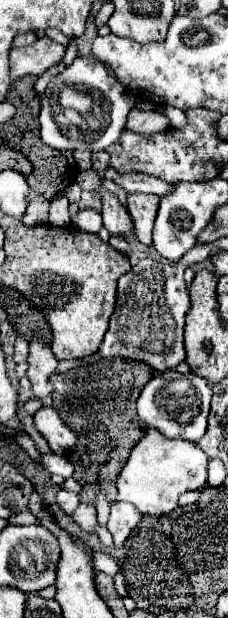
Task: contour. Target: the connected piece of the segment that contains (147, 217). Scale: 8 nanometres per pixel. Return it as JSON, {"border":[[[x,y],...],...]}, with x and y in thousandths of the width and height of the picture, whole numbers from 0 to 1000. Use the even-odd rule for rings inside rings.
{"border":[[[566,314],[557,317],[557,340],[583,353],[592,362],[592,379],[627,395],[662,395],[662,372],[671,372],[671,356],[689,346],[697,333],[697,317],[680,314]]]}

